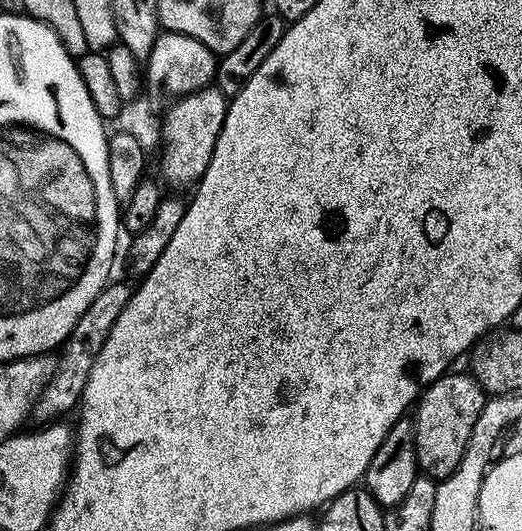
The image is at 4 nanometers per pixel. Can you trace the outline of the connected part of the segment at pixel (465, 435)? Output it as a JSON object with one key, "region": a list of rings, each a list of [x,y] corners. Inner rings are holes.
{"region":[[[449,371],[421,391],[415,405],[412,434],[416,447],[416,467],[423,475],[437,482],[456,472],[466,454],[466,446],[472,437],[474,422],[482,414],[486,393],[467,371]]]}

